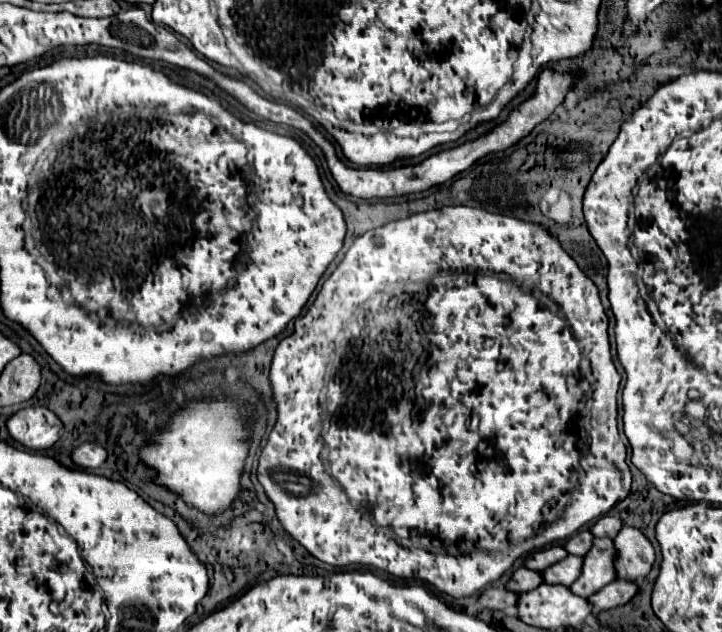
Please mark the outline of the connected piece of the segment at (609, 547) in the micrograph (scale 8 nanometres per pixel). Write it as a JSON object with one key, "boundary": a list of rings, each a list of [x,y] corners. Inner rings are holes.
{"boundary":[[[597,538],[583,562],[583,574],[571,586],[577,596],[589,598],[603,586],[615,582],[615,542],[611,538]]]}

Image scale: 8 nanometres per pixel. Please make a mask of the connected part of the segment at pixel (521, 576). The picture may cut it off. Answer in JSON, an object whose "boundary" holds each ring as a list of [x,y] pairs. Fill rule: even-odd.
{"boundary":[[[519,568],[519,570],[515,570],[507,588],[517,592],[517,594],[523,594],[523,592],[535,590],[539,584],[543,584],[541,572],[535,572],[535,570],[529,570],[529,568]]]}

